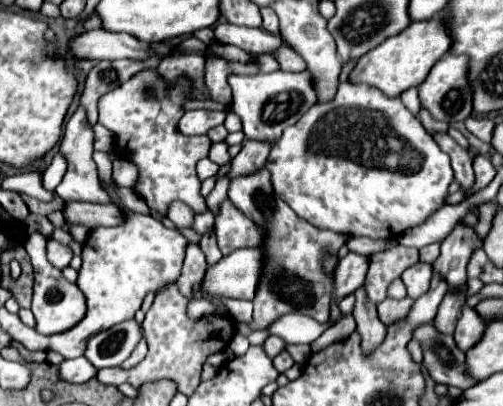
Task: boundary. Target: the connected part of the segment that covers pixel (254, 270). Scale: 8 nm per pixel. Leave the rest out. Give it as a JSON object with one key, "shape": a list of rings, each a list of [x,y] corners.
{"shape":[[[236,249],[224,255],[218,263],[208,265],[206,275],[200,281],[204,295],[252,299],[258,285],[258,273],[262,267],[262,253],[256,249]]]}

